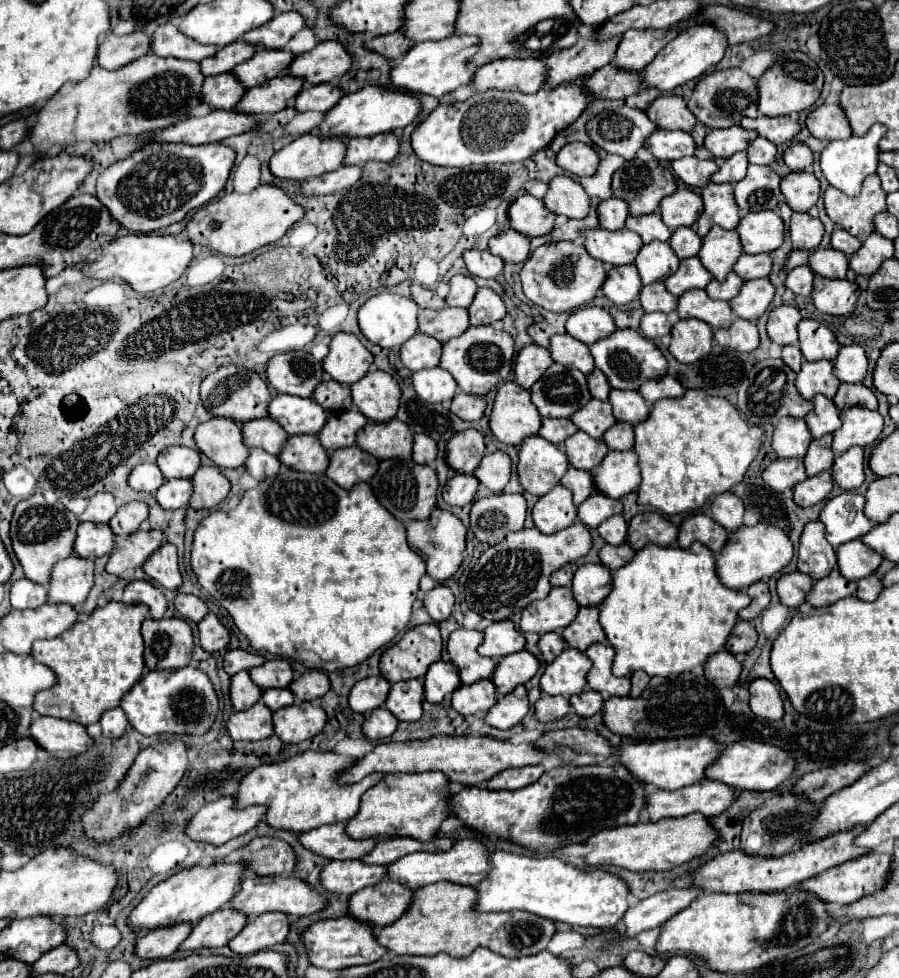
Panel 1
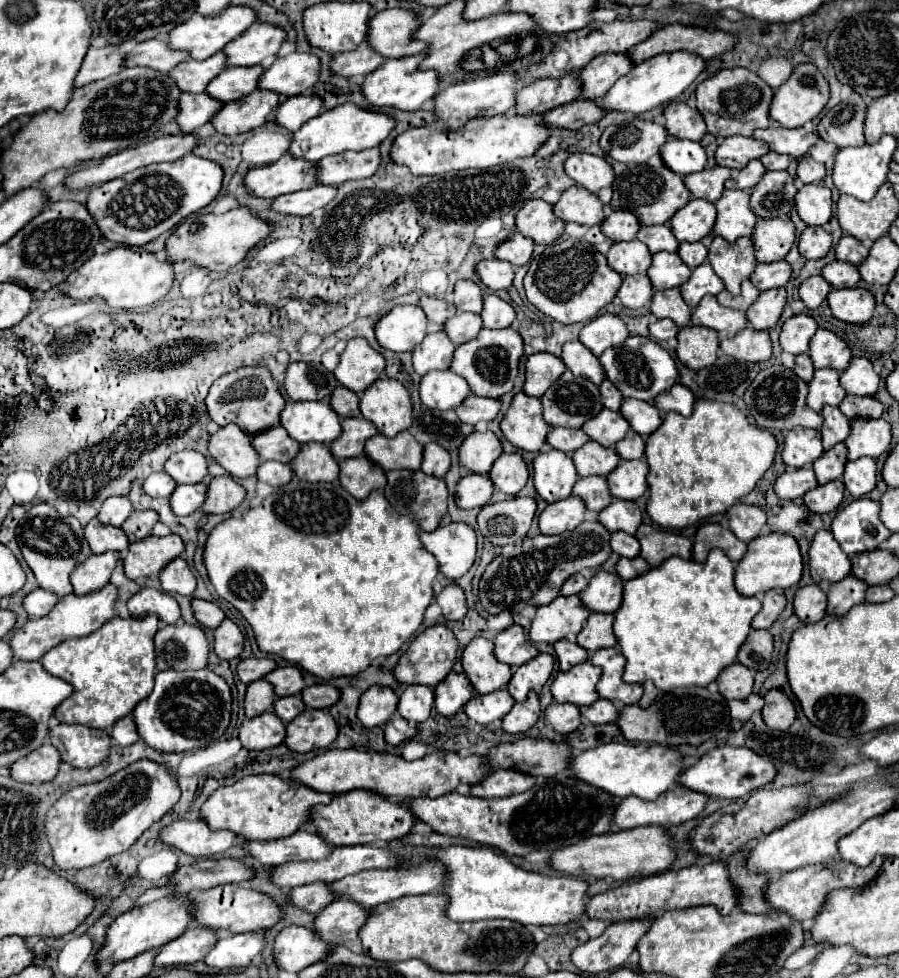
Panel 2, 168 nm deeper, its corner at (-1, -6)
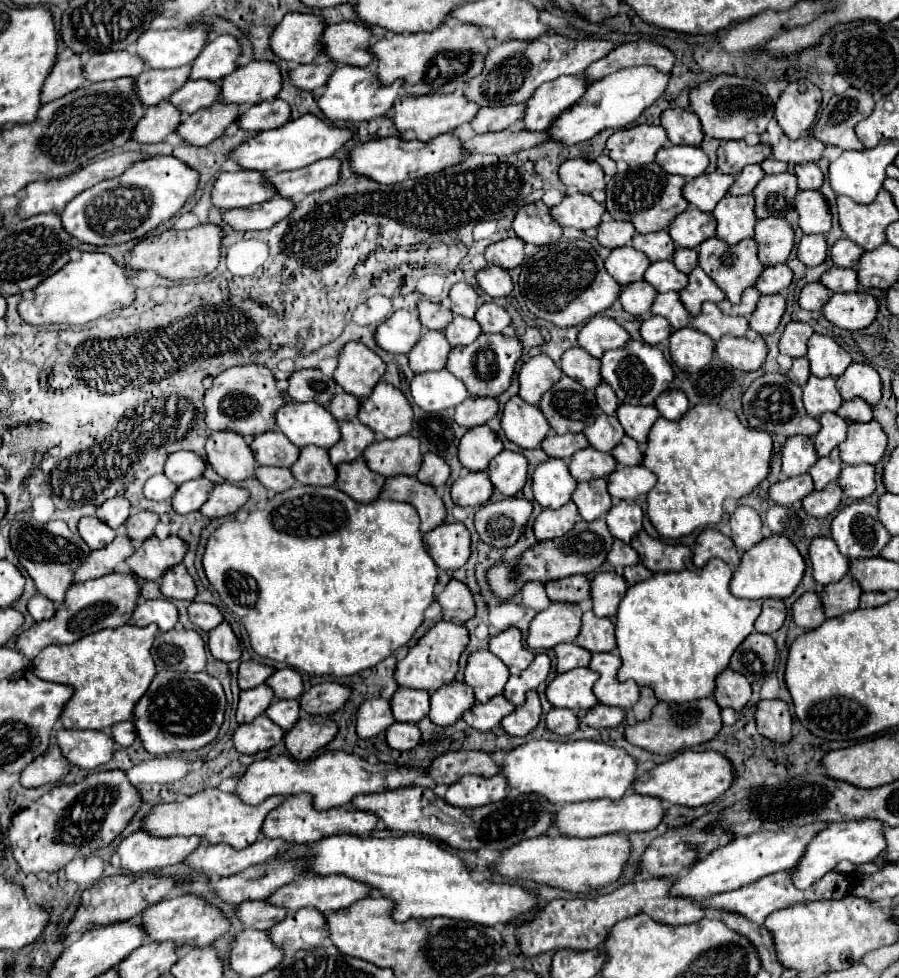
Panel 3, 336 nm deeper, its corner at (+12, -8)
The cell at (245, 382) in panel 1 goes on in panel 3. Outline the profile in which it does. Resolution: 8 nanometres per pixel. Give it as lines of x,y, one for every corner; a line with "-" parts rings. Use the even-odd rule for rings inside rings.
260,364
234,366
214,378
212,388
204,396
206,426
210,430
236,432
240,436
258,436
276,428
274,414
286,404
282,390
276,388
274,374

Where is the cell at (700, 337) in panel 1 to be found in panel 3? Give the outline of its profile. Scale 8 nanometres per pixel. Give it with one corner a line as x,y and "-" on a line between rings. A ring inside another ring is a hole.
680,328
670,336
672,360
686,372
698,372
714,356
714,340
694,328

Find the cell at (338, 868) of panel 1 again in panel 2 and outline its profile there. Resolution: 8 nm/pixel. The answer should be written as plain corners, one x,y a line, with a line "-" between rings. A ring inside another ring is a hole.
313,882
309,886
297,886
291,890
291,900
307,912
321,912
329,902
337,900
337,894
329,890
329,882

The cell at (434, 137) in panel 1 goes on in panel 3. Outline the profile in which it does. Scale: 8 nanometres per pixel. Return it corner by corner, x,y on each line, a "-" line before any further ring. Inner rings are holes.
454,134
436,136
434,140
428,140
428,142
416,142
416,140
406,142
406,140
400,140
398,136
378,138
378,140
356,144
348,152
352,172
356,172
358,176
366,176
378,184
396,184
410,178
422,178
432,172
440,172
448,166
454,166
464,158
466,156
462,154
462,142

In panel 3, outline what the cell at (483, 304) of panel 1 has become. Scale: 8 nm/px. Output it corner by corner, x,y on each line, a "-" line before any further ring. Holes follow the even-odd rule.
482,304
476,312
476,320
482,326
482,332
502,332
506,326
510,326
510,316
504,308
498,304

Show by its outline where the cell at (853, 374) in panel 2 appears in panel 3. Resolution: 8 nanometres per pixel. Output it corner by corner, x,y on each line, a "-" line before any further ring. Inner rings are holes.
850,364
836,384
844,400
862,398
870,406
876,406
882,398
882,380
870,364

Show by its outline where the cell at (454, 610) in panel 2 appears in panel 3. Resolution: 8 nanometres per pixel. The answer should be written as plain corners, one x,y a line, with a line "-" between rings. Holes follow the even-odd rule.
450,580
446,590
436,596
436,602
444,608
444,616
454,622
466,622
476,614
474,596
460,580

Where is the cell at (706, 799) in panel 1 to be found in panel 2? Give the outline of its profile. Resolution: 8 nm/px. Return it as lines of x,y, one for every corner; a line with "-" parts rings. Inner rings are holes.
675,786
673,790
667,790
665,794
661,794
657,800
643,800
643,798
625,798
613,818
613,826
619,830
629,830
629,828
637,828
637,826
673,826
673,824
683,824
689,822
693,818
699,818
703,814
703,810
709,804
709,796
701,794
701,792
693,792
685,786

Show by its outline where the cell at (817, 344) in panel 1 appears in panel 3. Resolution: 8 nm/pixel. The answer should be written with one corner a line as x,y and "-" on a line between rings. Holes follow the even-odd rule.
814,334
808,340
810,372
814,376
838,378
852,364
852,356
830,336

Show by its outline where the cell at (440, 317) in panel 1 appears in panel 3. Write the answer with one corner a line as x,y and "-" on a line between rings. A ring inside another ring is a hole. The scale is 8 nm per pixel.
454,316
452,324
444,330
444,334
452,346
466,346
472,344
482,334
482,328
476,320

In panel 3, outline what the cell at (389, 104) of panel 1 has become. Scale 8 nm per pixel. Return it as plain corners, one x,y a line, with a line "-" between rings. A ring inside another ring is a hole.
306,114
298,120
290,120
288,124
280,126
280,128
264,130
264,132
256,134
254,138
238,144
236,148
232,148
232,152
228,152
228,160
236,162
242,170
258,170
258,172
266,172
266,174
298,170
298,168
314,164
322,158
330,158
350,138
352,138
352,132
348,128
330,126
328,122
324,122
312,114

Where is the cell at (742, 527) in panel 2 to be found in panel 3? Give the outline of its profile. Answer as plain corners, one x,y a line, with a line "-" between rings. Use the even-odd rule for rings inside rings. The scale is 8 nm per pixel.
738,506
734,514
730,516
730,528
732,528
732,540
736,548
740,550
750,550
756,546
764,536
762,536
762,520
758,512
750,506

